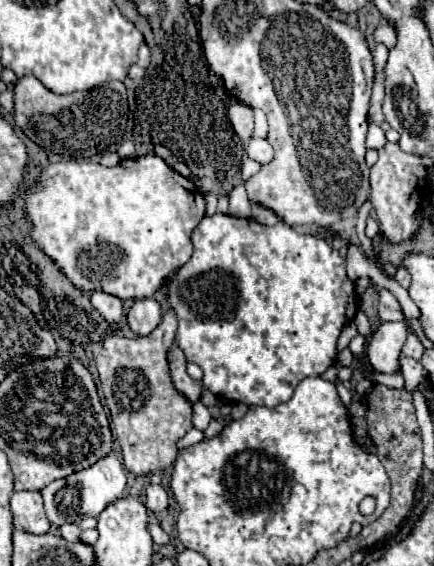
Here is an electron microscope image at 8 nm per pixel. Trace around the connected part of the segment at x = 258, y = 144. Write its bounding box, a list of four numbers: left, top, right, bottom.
[246,138,274,164]

